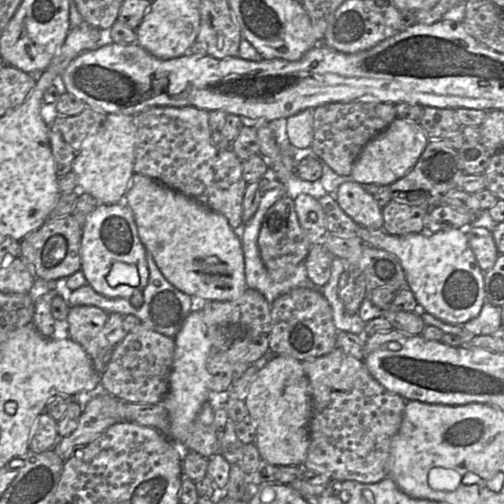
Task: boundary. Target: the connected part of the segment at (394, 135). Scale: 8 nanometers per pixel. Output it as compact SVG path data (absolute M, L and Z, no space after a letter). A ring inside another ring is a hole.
M396 118L363 147L353 164L351 179L361 185L389 186L412 170L429 141L420 123Z

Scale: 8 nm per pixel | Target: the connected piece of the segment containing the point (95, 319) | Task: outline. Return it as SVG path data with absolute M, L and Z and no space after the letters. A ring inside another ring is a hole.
M97 306L69 307L66 319L69 337L79 343L95 361L104 350L103 328L109 314Z

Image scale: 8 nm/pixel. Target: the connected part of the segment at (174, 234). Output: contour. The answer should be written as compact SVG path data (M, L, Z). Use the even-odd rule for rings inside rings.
M134 173L125 193L138 230L138 236L149 251L164 278L196 302L233 301L248 288L245 280L245 262L242 242L225 216L199 201L141 174Z

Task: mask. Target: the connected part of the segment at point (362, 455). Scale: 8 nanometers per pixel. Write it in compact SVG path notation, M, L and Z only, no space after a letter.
M336 348L331 353L302 362L309 379L312 395L310 445L303 467L333 480L354 480L359 483L377 483L390 471L391 443L400 430L406 400L389 392L368 371L362 360Z

